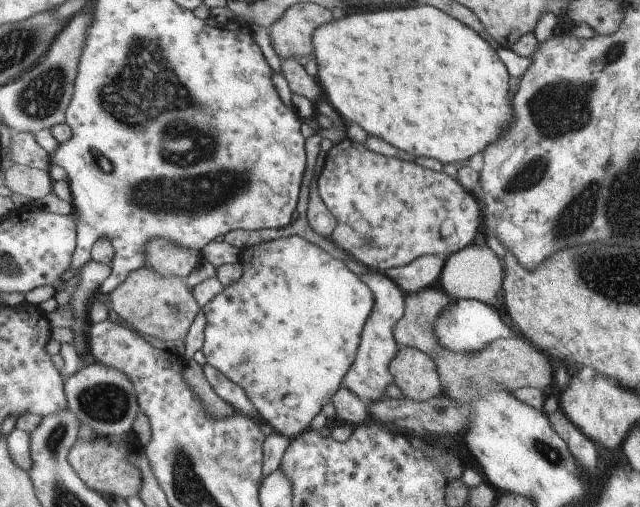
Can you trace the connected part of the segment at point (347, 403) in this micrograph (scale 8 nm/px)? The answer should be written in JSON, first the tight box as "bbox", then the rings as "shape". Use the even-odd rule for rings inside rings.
{"bbox":[333,386,373,427],"shape":[[[345,386],[336,392],[333,405],[337,411],[337,416],[355,427],[373,420],[369,412],[369,403],[356,396]]]}

